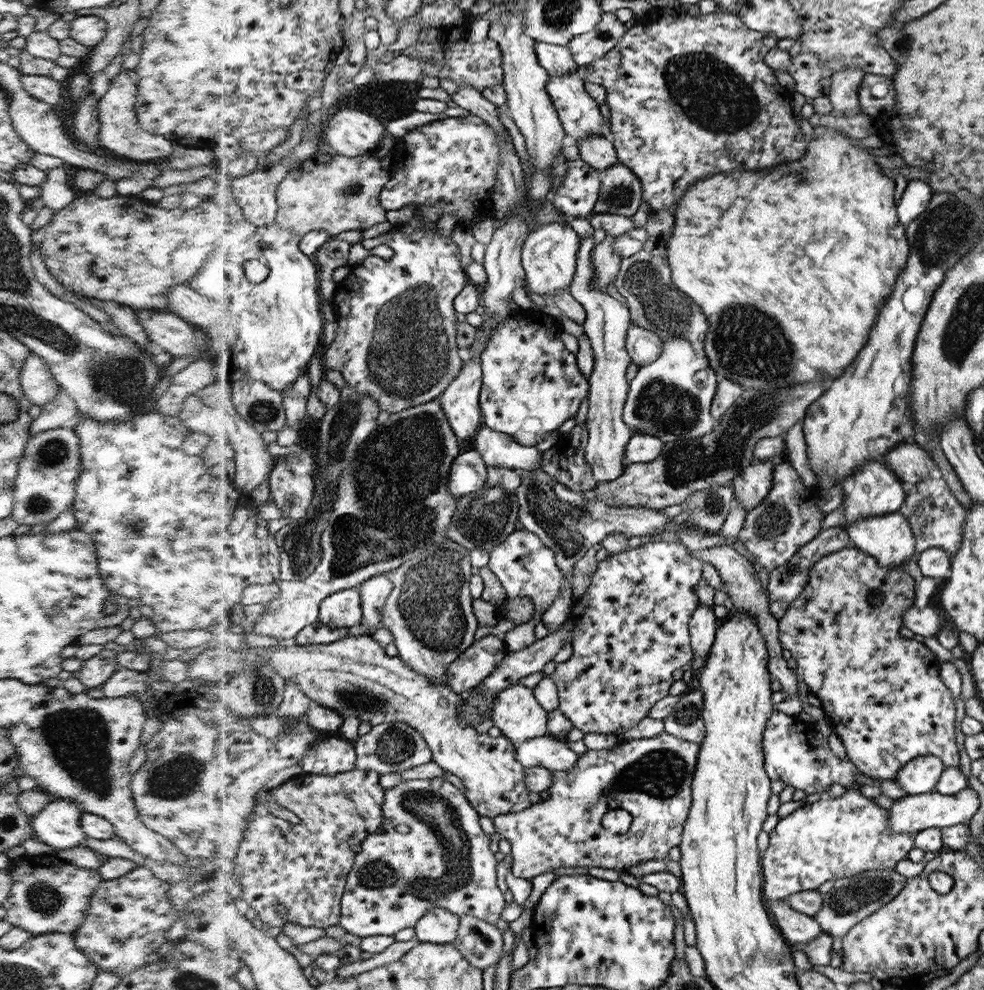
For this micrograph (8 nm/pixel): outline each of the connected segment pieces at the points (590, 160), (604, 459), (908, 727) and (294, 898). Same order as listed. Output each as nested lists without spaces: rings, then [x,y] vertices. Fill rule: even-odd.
[[[593,134],[577,143],[580,159],[602,172],[614,165],[620,165],[610,136]]]
[[[581,237],[581,247],[577,252],[576,277],[570,285],[570,295],[584,307],[586,318],[583,322],[586,336],[593,348],[594,364],[589,376],[589,395],[587,429],[589,439],[586,445],[585,459],[591,466],[597,481],[611,481],[618,478],[626,468],[624,465],[625,446],[632,432],[623,421],[623,406],[627,399],[630,380],[626,371],[631,365],[631,358],[625,344],[628,329],[631,327],[629,308],[616,298],[609,296],[605,290],[593,285],[595,270],[591,261],[594,245],[593,237]]]
[[[848,546],[842,550],[832,552],[832,554],[820,559],[807,572],[809,581],[798,595],[798,598],[792,602],[792,606],[787,613],[779,619],[779,642],[782,649],[790,650],[791,657],[796,660],[796,674],[806,683],[809,690],[812,691],[821,702],[821,708],[826,714],[828,723],[833,731],[842,739],[846,748],[846,754],[852,761],[859,772],[863,775],[871,777],[872,780],[888,781],[896,779],[898,772],[906,763],[912,762],[921,756],[936,755],[939,756],[946,767],[959,768],[960,756],[958,756],[958,748],[956,748],[956,732],[954,732],[954,722],[956,722],[956,708],[954,708],[954,700],[950,690],[942,684],[941,676],[936,672],[936,656],[920,642],[912,642],[908,638],[902,638],[898,634],[902,624],[903,614],[908,607],[913,605],[915,599],[914,579],[910,574],[900,567],[896,569],[884,569],[878,565],[878,561],[870,554],[862,552],[860,548]],[[874,598],[881,598],[882,604],[879,606],[874,604]]]
[[[352,770],[351,772],[340,773],[340,775],[310,775],[309,773],[303,772],[299,776],[296,776],[296,778],[276,789],[272,796],[274,801],[280,804],[284,810],[291,810],[301,819],[301,823],[299,824],[292,824],[288,822],[288,820],[283,820],[278,816],[274,816],[274,814],[270,813],[266,805],[258,804],[254,814],[251,815],[250,828],[246,831],[240,844],[235,848],[236,871],[231,885],[238,891],[240,902],[243,905],[251,905],[258,912],[259,922],[264,922],[270,927],[286,926],[288,921],[282,918],[278,913],[278,906],[282,904],[288,910],[288,920],[294,924],[300,924],[300,926],[315,926],[316,928],[325,929],[341,924],[343,917],[343,898],[348,879],[350,878],[350,873],[354,870],[355,864],[357,863],[359,849],[362,844],[364,844],[365,840],[368,839],[370,835],[374,835],[375,832],[378,832],[386,821],[384,808],[387,799],[387,790],[380,784],[380,778],[382,778],[382,775],[377,771]]]

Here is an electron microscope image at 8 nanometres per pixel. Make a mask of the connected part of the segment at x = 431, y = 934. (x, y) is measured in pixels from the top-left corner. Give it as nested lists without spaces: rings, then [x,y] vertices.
[[[435,908],[416,926],[422,943],[455,944],[461,936],[461,916],[446,908]]]

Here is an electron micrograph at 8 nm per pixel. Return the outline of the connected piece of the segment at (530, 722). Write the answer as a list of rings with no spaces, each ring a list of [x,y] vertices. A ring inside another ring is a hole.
[[[517,683],[505,688],[504,691],[500,691],[496,695],[494,704],[491,717],[493,726],[500,728],[501,734],[508,740],[512,740],[516,745],[549,734],[548,712],[545,708],[542,708],[537,697],[534,696],[533,690],[529,687]]]

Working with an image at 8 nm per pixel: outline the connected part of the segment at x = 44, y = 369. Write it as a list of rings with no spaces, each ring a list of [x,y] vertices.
[[[29,351],[22,363],[19,381],[26,398],[41,409],[64,391],[56,382],[46,361],[32,351]]]

